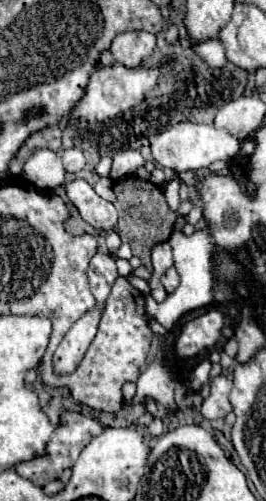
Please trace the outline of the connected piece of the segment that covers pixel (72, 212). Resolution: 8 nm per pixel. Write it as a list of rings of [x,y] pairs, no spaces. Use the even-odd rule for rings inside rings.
[[[67,203],[67,209],[69,209],[69,219],[65,221],[65,231],[67,231],[67,233],[75,233],[75,235],[79,235],[79,233],[93,233],[93,235],[103,235],[101,231],[97,231],[97,229],[93,229],[91,225],[83,223],[83,221],[81,221],[81,217],[77,215],[77,209],[75,209],[71,203]]]

